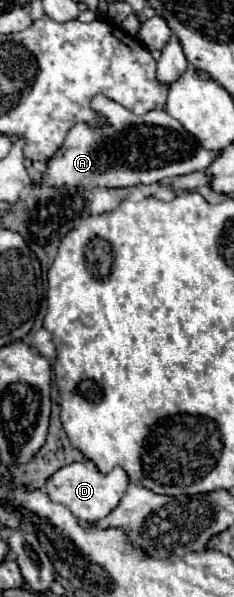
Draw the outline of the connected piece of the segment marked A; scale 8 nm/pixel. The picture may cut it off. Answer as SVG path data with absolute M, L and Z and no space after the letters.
M96 95L92 99L92 109L108 115L108 127L104 127L104 131L92 131L92 127L72 127L54 159L48 161L48 171L44 173L42 183L52 183L52 187L72 185L84 189L132 187L138 183L148 185L204 171L218 157L218 151L204 149L196 137L190 135L164 109L134 115L104 95Z

